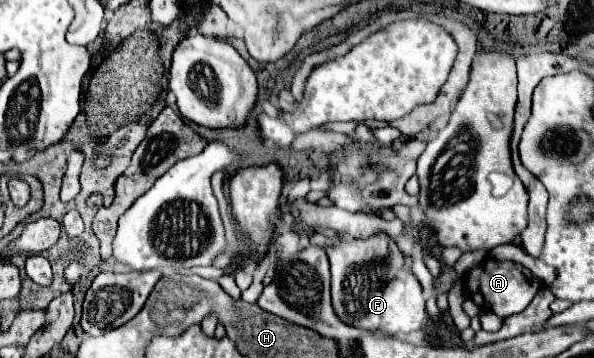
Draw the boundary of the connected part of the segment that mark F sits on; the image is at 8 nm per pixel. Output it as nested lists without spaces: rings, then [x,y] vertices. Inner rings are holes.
[[[378,233],[366,241],[344,239],[336,247],[326,249],[326,253],[332,273],[332,307],[342,323],[388,335],[422,329],[426,321],[422,287],[412,273],[402,271],[404,255],[386,233]]]

